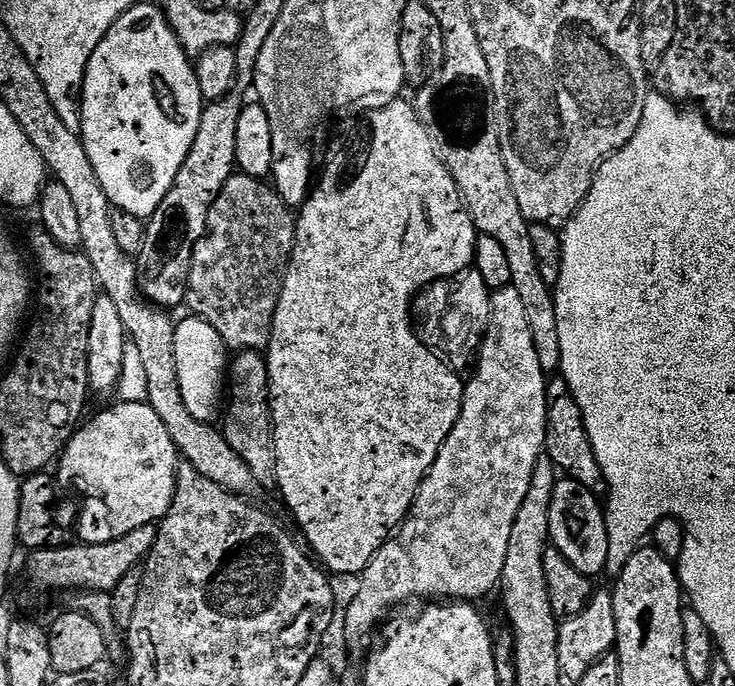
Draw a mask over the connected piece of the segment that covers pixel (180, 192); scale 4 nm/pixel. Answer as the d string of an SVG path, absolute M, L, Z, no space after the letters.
M236 94L223 96L220 100L205 103L204 113L198 122L198 134L194 134L194 146L190 146L190 154L186 154L186 162L182 162L182 170L178 170L178 178L174 178L174 186L162 198L155 219L160 220L157 228L145 227L144 244L156 244L156 252L160 252L160 268L156 268L156 276L152 282L142 289L144 300L165 310L173 310L185 303L188 295L188 275L194 258L194 246L204 237L208 225L208 215L226 182L237 171L236 146L238 143L238 114L242 114L245 101L239 100Z

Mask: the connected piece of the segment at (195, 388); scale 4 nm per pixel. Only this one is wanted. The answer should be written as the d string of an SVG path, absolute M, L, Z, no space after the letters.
M187 318L175 325L174 350L177 356L178 383L182 402L198 420L215 421L216 411L226 396L226 373L229 371L230 352L214 326L199 318Z

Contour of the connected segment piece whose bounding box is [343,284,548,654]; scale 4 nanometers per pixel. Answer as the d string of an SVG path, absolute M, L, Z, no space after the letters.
M511 284L493 291L492 317L488 323L484 340L480 344L480 351L475 364L476 373L473 374L472 381L469 379L464 385L464 401L462 402L462 410L458 414L458 422L454 422L454 430L446 438L434 466L425 476L424 481L421 482L420 489L416 492L416 500L412 504L412 509L408 512L408 517L404 519L398 531L380 547L378 554L374 554L367 570L359 577L360 589L357 590L356 597L344 608L345 618L343 621L348 629L348 648L352 654L365 651L364 636L370 635L375 630L376 624L382 623L391 614L392 607L395 604L404 604L407 600L414 599L415 596L455 598L460 602L480 602L483 596L488 596L491 592L497 591L502 566L506 566L506 549L510 546L510 530L514 530L518 510L526 498L526 490L530 490L532 485L532 475L536 469L536 464L545 451L544 443L546 442L546 426L548 425L548 399L546 398L548 380L538 362L538 350L534 350L534 334L530 334L530 321L526 318L526 306L522 302L522 297L518 294L517 288Z

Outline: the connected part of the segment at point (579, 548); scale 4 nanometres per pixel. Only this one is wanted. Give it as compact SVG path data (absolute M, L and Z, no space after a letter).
M567 478L557 479L554 498L550 502L551 547L556 548L569 564L573 564L582 575L596 578L608 567L608 531L604 521L601 501L584 484Z

